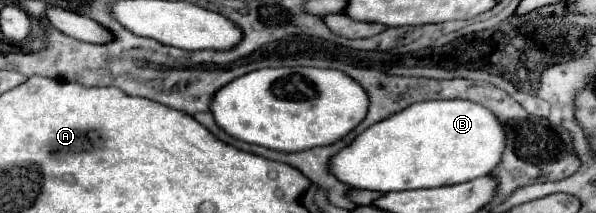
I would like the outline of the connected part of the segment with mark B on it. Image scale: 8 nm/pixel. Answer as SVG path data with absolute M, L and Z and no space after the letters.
M428 100L408 106L406 110L396 112L394 116L364 130L350 146L332 158L330 170L336 178L352 188L378 190L382 193L410 190L418 186L436 188L488 176L500 164L504 148L506 128L498 122L498 118L494 118L490 110L486 110L486 106L470 100Z

